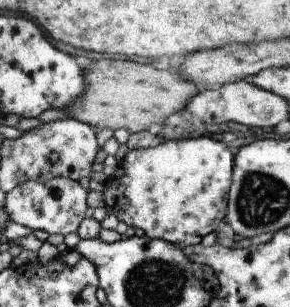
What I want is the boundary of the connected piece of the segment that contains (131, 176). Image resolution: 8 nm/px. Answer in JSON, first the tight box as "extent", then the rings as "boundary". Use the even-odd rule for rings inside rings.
{"extent":[103,135,234,249],"boundary":[[[203,135],[195,139],[170,140],[156,147],[130,150],[118,164],[111,180],[103,191],[108,214],[114,214],[120,222],[138,227],[150,238],[173,243],[184,249],[200,244],[204,235],[217,232],[224,222],[227,197],[231,186],[234,153],[223,142]]]}

